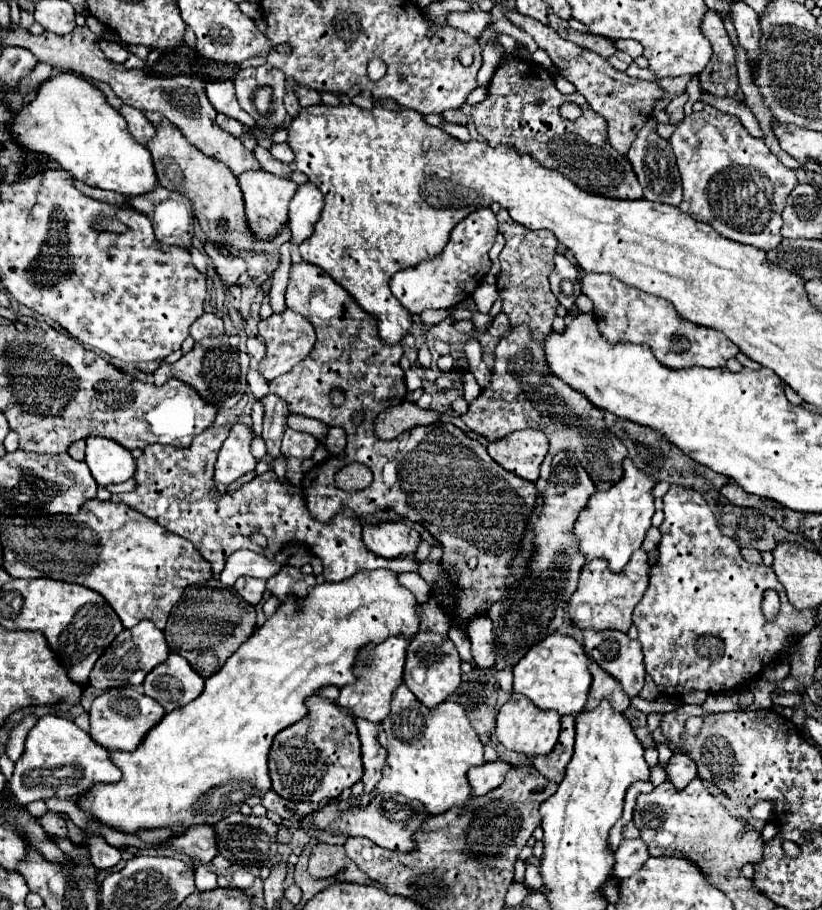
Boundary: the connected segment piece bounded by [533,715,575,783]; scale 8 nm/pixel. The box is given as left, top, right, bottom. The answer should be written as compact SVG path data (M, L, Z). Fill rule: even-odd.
M567 715L563 717L561 725L561 735L557 745L549 755L537 755L533 757L533 767L547 777L553 783L561 783L565 777L565 767L573 755L573 741L575 741L575 717Z

